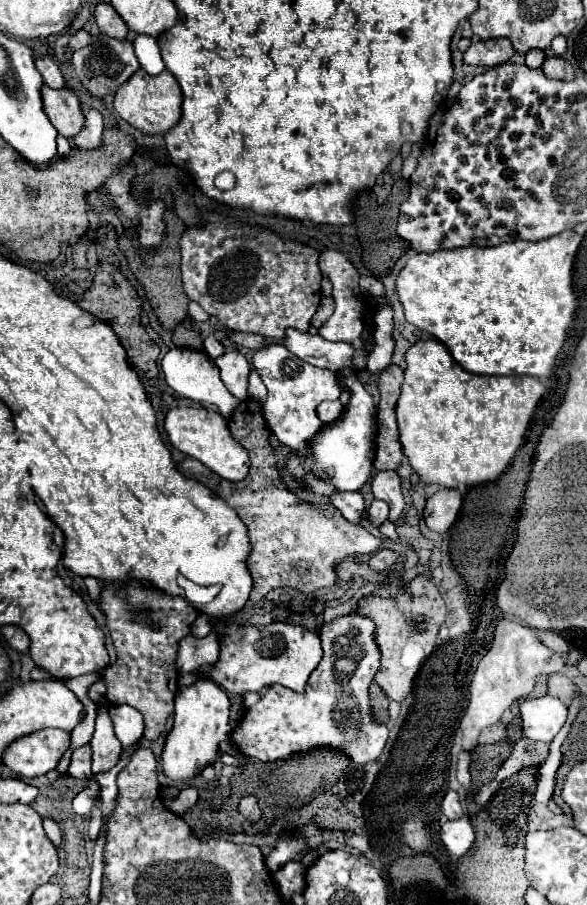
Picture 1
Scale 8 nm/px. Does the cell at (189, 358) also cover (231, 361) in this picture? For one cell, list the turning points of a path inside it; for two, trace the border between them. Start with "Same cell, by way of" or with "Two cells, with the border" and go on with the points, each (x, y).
Two cells, with the border (214, 360), (215, 365), (219, 368), (223, 385), (241, 401)

